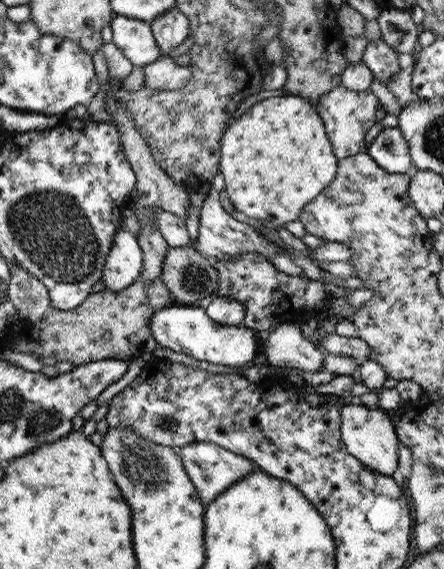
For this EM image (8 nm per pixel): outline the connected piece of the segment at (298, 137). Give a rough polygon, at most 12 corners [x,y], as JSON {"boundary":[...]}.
{"boundary":[[266,94],[220,138],[233,208],[274,228],[336,175],[315,105]]}

